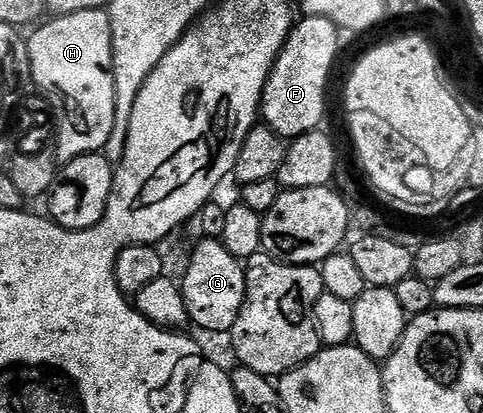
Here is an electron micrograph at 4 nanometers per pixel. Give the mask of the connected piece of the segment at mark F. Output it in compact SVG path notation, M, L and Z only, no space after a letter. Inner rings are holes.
M305 16L298 19L289 31L285 48L279 54L269 75L261 99L260 119L275 134L292 142L297 137L316 132L325 116L325 87L329 84L329 71L337 60L337 25L326 16Z

